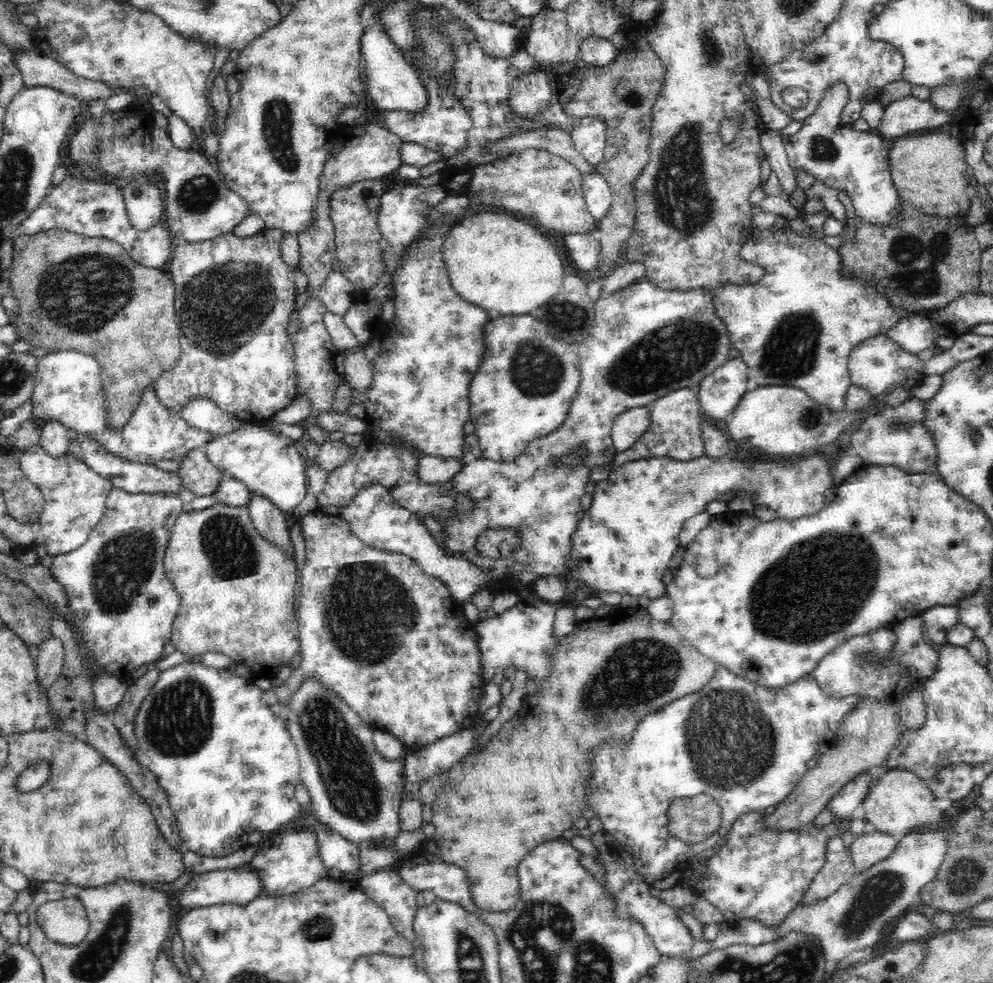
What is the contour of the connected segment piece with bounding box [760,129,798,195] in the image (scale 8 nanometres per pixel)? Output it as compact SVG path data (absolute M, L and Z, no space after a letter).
M767 129L760 133L760 144L771 170L776 173L781 183L782 191L790 195L798 186L793 168L789 165L784 138L779 131Z

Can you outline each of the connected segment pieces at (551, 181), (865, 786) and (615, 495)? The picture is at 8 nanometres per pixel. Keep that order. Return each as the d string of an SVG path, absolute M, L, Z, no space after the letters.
M526 148L506 156L503 160L473 167L472 178L466 193L472 202L496 206L508 214L519 214L534 224L550 229L551 233L594 233L599 222L588 212L582 189L582 173L567 160L547 150Z
M862 772L854 777L854 780L847 782L835 794L830 801L828 801L827 808L833 816L833 820L839 818L849 818L850 814L863 803L863 798L868 792L869 786L873 783L870 773Z
M814 454L810 458L802 458L802 460L794 460L794 462L776 462L776 460L754 460L754 462L742 462L742 460L712 459L711 456L701 455L699 458L690 460L676 460L666 458L664 456L653 457L648 459L636 459L633 462L625 463L622 466L612 468L606 479L600 481L595 486L593 491L591 507L585 510L582 515L576 533L572 534L572 542L569 543L569 564L568 571L564 575L568 575L574 582L583 582L586 586L597 592L619 592L622 594L630 594L630 596L647 596L650 600L654 600L659 596L666 595L667 589L662 583L662 574L667 569L668 563L672 560L672 556L678 547L680 547L679 536L683 530L683 526L688 518L692 518L699 512L706 510L709 502L719 499L720 501L728 502L740 489L744 489L748 493L748 497L752 497L752 501L756 504L762 504L776 513L776 519L798 519L806 515L816 515L817 511L822 510L824 506L824 492L828 490L828 486L832 484L833 474L830 474L830 462L826 460L824 454Z

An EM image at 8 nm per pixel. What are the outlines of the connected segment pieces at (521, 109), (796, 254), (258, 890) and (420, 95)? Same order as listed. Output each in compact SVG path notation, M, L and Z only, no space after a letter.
M532 70L514 78L508 97L509 109L519 118L536 118L552 98L549 76L548 72Z
M779 219L772 227L759 228L753 227L748 234L746 242L740 249L739 256L748 262L759 264L765 271L764 276L760 278L756 284L744 283L741 285L726 283L718 288L711 289L712 302L715 305L715 313L723 319L727 326L727 335L731 339L731 348L740 352L740 358L747 364L748 367L748 385L747 391L755 390L758 386L792 386L804 390L815 402L820 402L820 405L826 405L829 410L838 410L846 412L846 392L851 386L851 378L848 372L848 358L852 348L856 344L860 344L866 338L872 338L876 334L887 334L892 326L901 318L908 316L909 310L904 310L902 306L895 306L894 303L888 302L886 294L875 286L870 280L855 278L855 275L847 274L847 270L843 270L842 258L838 250L826 245L822 239L815 237L806 237L796 234L795 231L788 226L788 219Z
M246 864L233 870L216 870L216 872L196 874L179 892L178 904L187 909L226 903L247 905L254 902L262 894L262 881L260 881L260 875L258 875L258 868Z
M378 22L366 23L362 36L362 52L366 62L364 74L368 83L368 94L380 110L419 113L427 102L432 101L410 61L398 50Z

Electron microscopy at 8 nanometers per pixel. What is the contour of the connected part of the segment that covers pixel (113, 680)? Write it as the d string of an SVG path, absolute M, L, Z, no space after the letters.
M100 673L99 677L91 682L91 687L96 706L110 716L115 712L116 705L119 705L127 689L125 681L112 673Z

